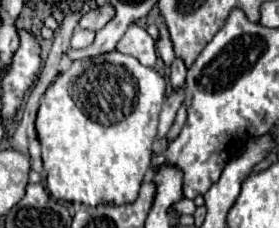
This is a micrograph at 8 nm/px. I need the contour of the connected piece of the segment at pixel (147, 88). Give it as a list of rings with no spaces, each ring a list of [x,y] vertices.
[[[110,51],[92,59],[82,59],[82,61],[74,61],[70,65],[68,71],[60,73],[60,77],[56,77],[48,89],[44,91],[42,99],[40,99],[40,107],[38,107],[38,115],[36,115],[36,133],[42,145],[42,161],[44,161],[44,171],[46,171],[46,185],[48,191],[54,199],[58,201],[70,201],[70,203],[112,203],[114,205],[124,205],[124,203],[132,203],[138,197],[138,189],[140,183],[146,175],[146,171],[150,169],[150,157],[152,157],[152,145],[154,145],[154,137],[156,137],[156,129],[158,129],[158,113],[162,109],[162,101],[164,101],[164,93],[166,93],[166,81],[164,77],[150,69],[144,67],[138,59],[134,59],[132,55],[124,55],[118,51]]]

